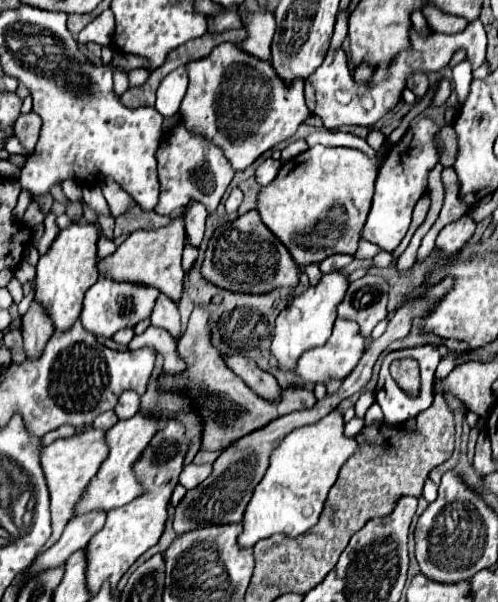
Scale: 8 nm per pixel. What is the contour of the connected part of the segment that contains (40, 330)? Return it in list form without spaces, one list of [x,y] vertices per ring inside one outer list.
[[[32,302],[30,310],[22,316],[22,338],[24,338],[26,358],[30,360],[40,358],[52,334],[54,334],[54,326],[48,314],[40,304]]]

